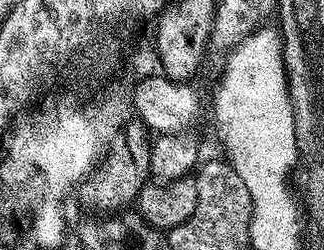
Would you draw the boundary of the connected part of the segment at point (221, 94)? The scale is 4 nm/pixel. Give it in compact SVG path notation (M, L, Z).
M263 24L252 31L251 34L244 36L235 46L230 47L227 63L223 66L223 75L219 78L219 87L215 90L215 118L219 121L219 134L223 137L223 146L227 149L226 157L229 159L231 166L237 172L237 176L241 176L241 180L245 180L245 188L249 188L249 196L251 202L259 202L259 198L267 198L267 194L283 194L283 188L288 183L283 181L283 174L292 177L287 170L287 166L296 169L291 163L291 158L300 161L299 140L295 137L295 113L293 112L293 104L291 103L291 93L287 87L287 69L283 63L283 35L279 33L274 25Z

